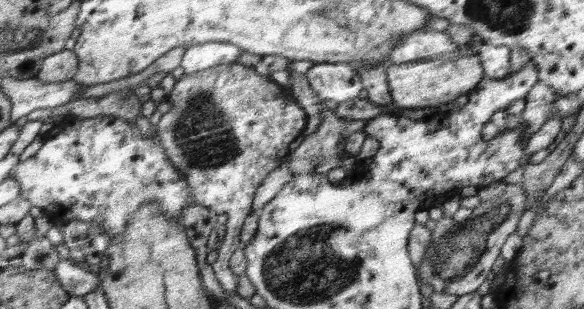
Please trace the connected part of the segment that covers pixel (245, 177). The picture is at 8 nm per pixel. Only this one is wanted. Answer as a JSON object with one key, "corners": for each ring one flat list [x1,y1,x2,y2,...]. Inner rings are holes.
{"corners":[[239,62,217,64,192,74,183,74,175,91,169,95,172,108,157,126,157,133,162,136,162,143,165,143,170,159,178,164,187,176,190,188,194,191,194,203,210,208,217,214,227,215,223,244,211,264,221,289,227,293,236,292,238,277,230,270,228,261,233,252,241,246,242,225,247,215,253,211,254,195,267,177,283,163,285,155,289,153,289,145,297,141,297,135,305,129,305,117,307,117,289,87,283,89,283,111,275,109,277,101,273,99,261,103,263,97,267,95,267,93,255,93,261,81,263,77,254,68,241,65]]}

